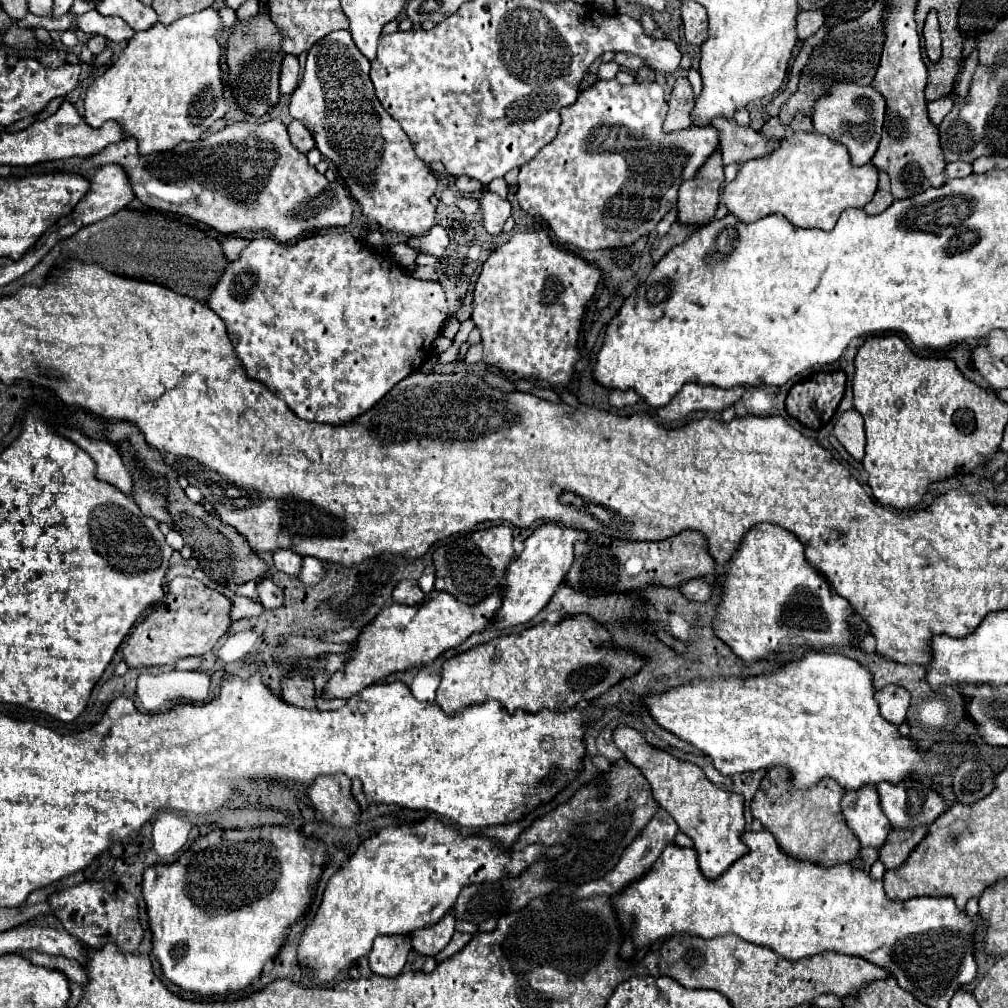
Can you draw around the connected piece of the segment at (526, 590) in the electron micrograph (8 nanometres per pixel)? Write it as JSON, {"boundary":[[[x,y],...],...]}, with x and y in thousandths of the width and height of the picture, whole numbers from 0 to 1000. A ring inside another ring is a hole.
{"boundary":[[[553,519],[535,521],[529,531],[521,537],[521,545],[511,553],[511,557],[503,564],[503,588],[497,604],[493,606],[491,622],[507,622],[515,618],[527,616],[551,590],[553,582],[561,576],[561,570],[570,555],[570,539],[580,537],[582,529],[566,529],[566,523]]]}

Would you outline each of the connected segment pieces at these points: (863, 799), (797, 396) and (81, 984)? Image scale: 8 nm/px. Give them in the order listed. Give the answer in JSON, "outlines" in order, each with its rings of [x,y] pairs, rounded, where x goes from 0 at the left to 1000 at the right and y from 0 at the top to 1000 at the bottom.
{"outlines":[[[[858,781],[854,785],[844,785],[836,789],[834,805],[840,814],[840,820],[852,832],[854,842],[874,840],[884,824],[882,813],[872,801],[870,781]]],[[[809,370],[799,378],[785,384],[779,404],[781,410],[791,416],[795,422],[811,428],[832,404],[838,388],[838,370]]],[[[25,943],[25,949],[29,949],[35,957],[43,957],[49,961],[57,961],[61,965],[66,967],[68,971],[68,979],[70,979],[70,989],[68,989],[68,999],[76,999],[76,995],[80,993],[84,979],[86,979],[86,963],[74,953],[74,951],[66,951],[66,949],[53,949],[53,947],[45,947],[45,945],[35,945],[35,943]]]]}

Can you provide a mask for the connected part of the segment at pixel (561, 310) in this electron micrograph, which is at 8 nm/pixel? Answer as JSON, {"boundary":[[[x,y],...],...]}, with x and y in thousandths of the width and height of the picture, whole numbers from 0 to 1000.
{"boundary":[[[541,229],[511,231],[507,239],[489,249],[479,261],[469,289],[467,316],[477,328],[479,360],[501,370],[503,376],[541,378],[547,384],[564,384],[570,362],[576,358],[572,346],[580,303],[588,295],[596,271],[580,257],[547,243]]]}

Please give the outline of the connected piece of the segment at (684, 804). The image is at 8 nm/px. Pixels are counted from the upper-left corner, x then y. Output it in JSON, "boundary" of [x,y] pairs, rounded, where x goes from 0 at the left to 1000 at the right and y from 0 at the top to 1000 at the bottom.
{"boundary":[[[614,719],[608,725],[608,735],[620,747],[620,751],[630,761],[636,763],[636,767],[640,769],[640,773],[648,783],[650,795],[672,814],[674,822],[688,832],[693,852],[693,862],[697,868],[709,872],[727,854],[731,854],[741,846],[741,840],[733,832],[739,822],[737,789],[721,787],[713,783],[699,771],[693,759],[676,755],[666,747],[648,741],[646,737],[640,735],[640,731],[632,723],[624,719]]]}

